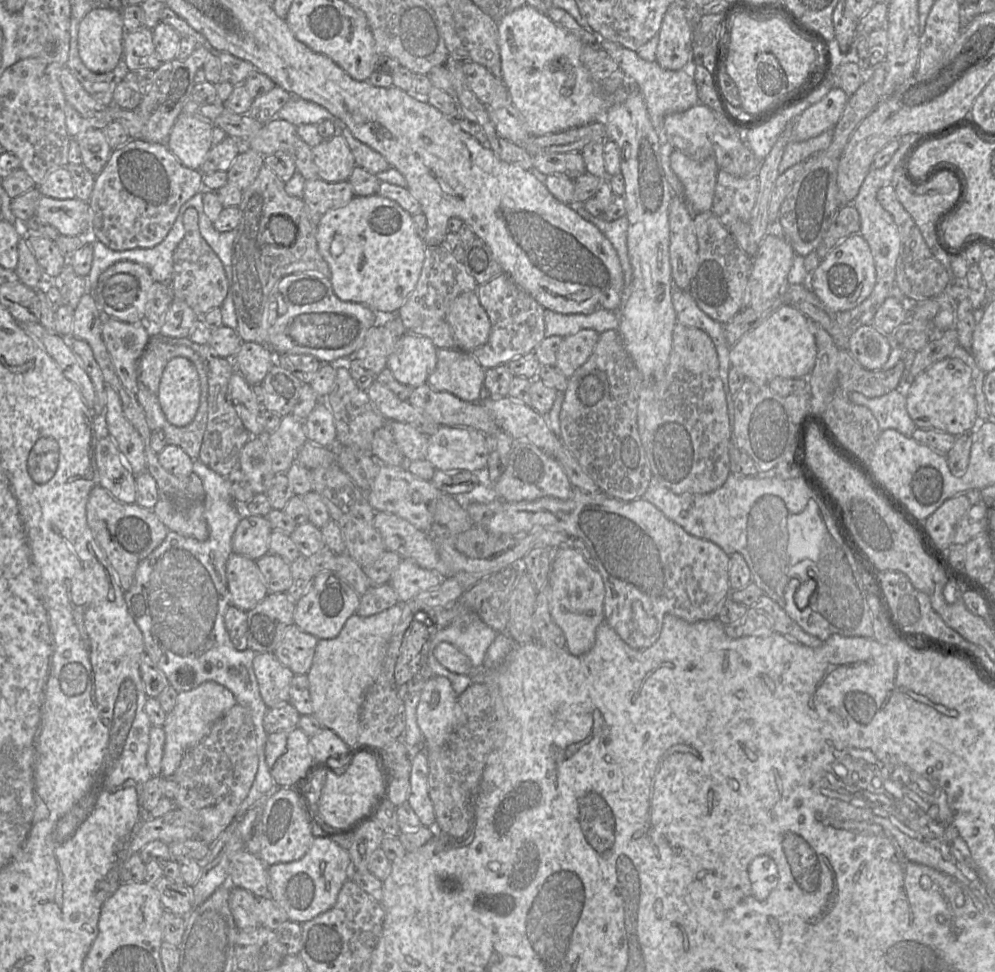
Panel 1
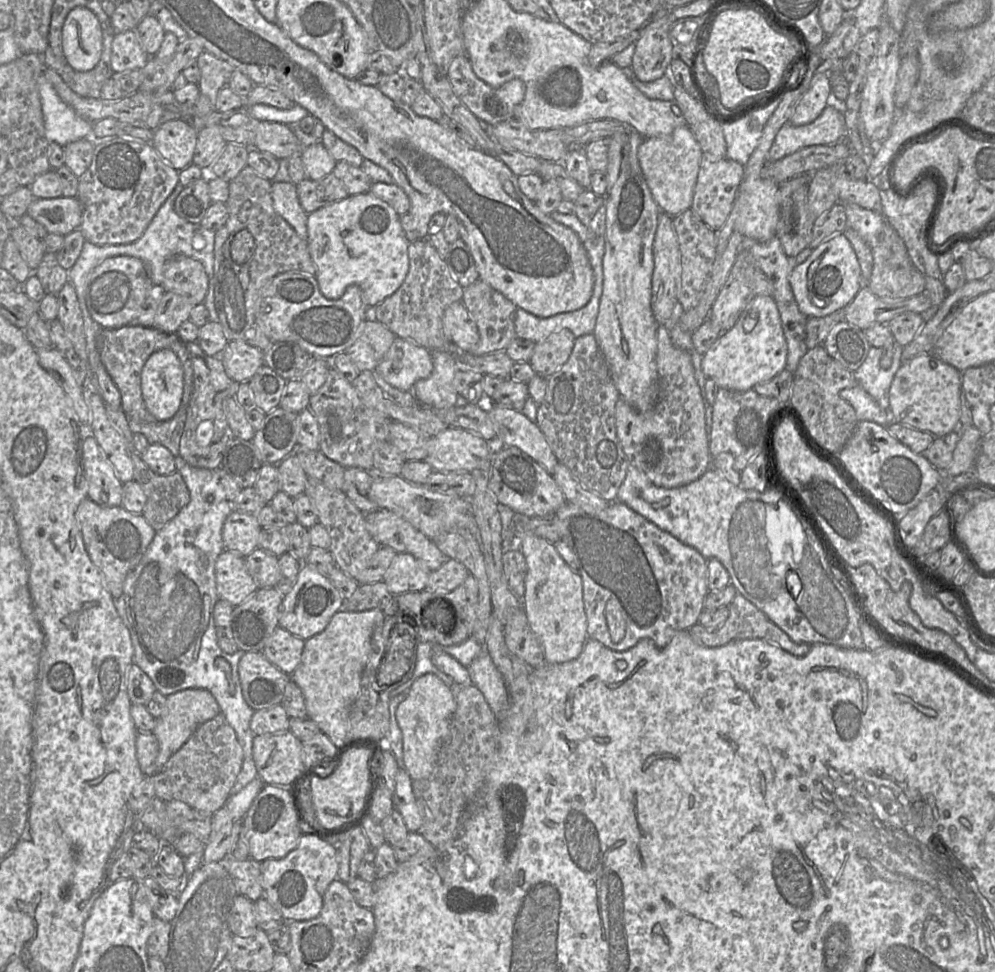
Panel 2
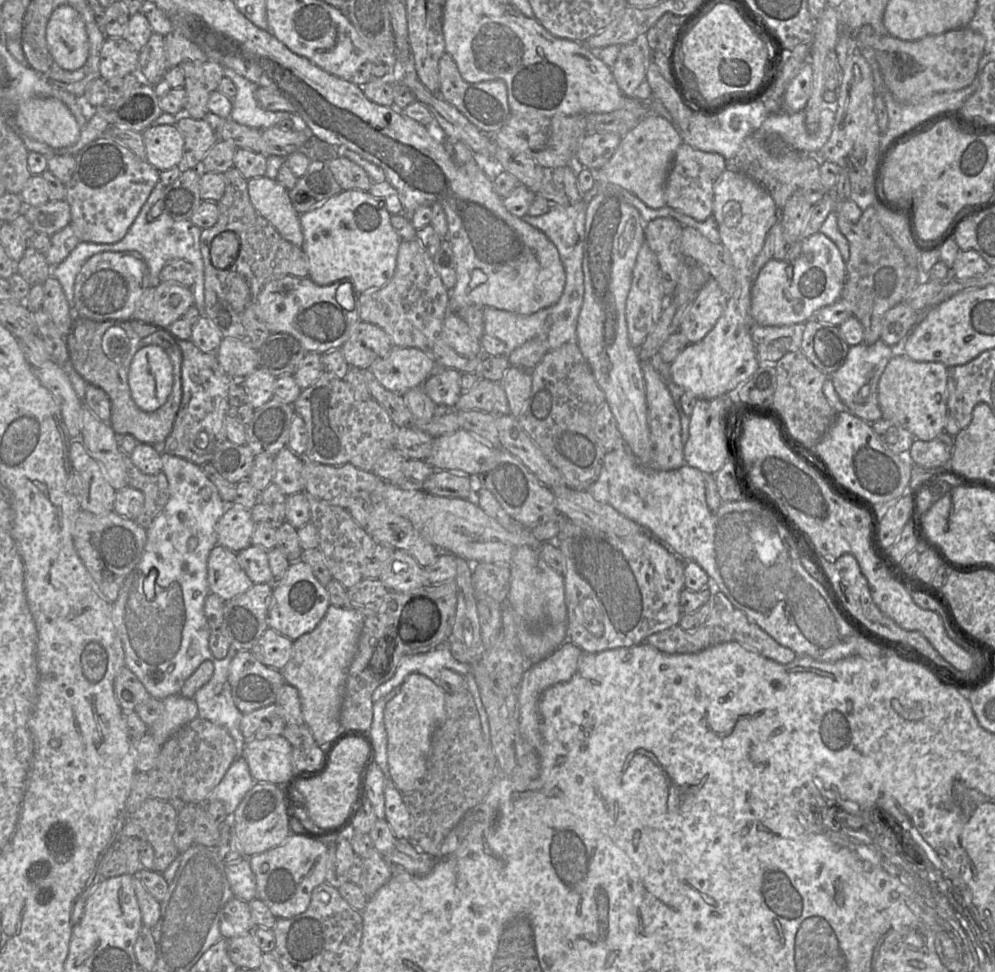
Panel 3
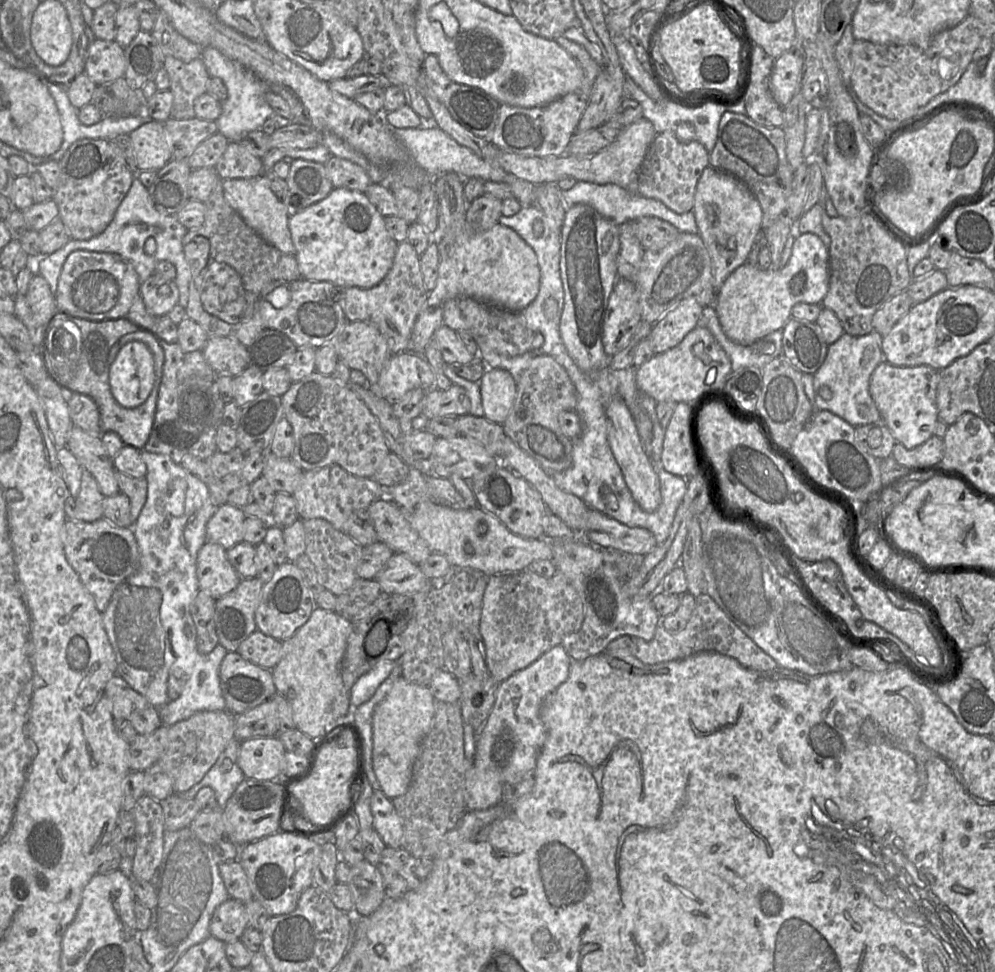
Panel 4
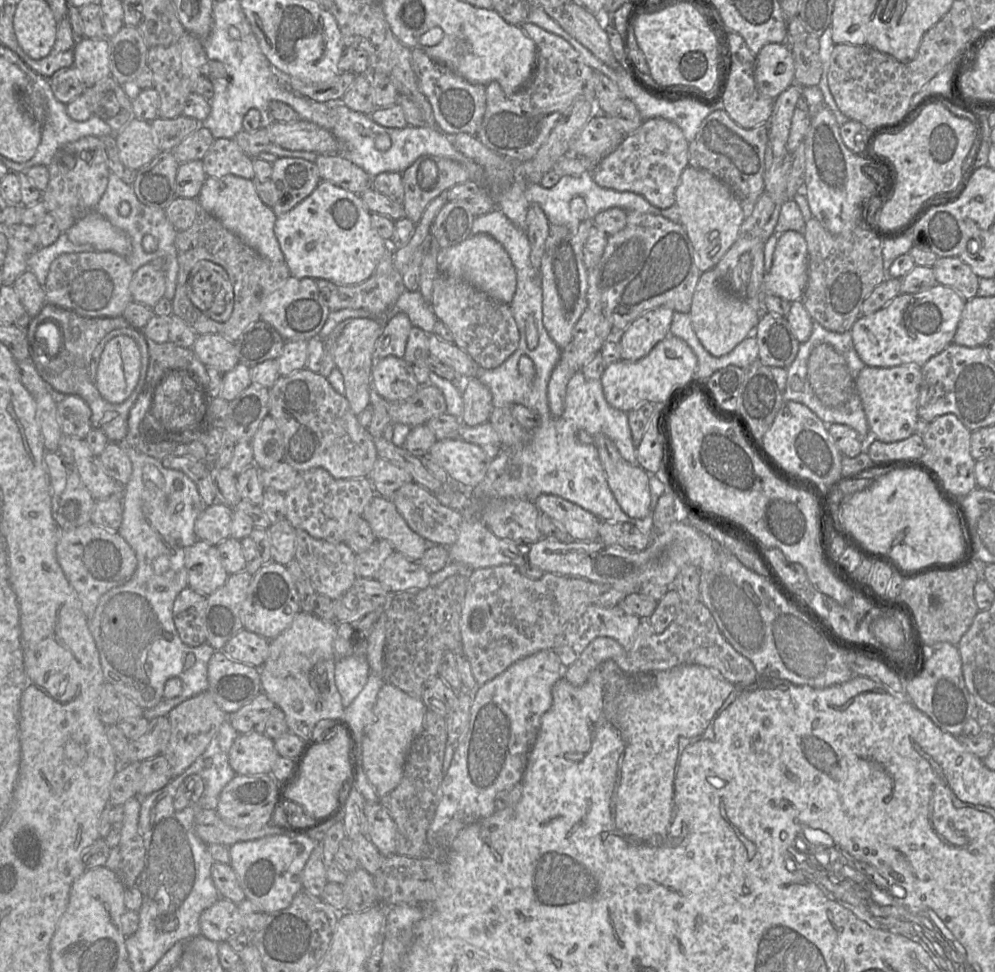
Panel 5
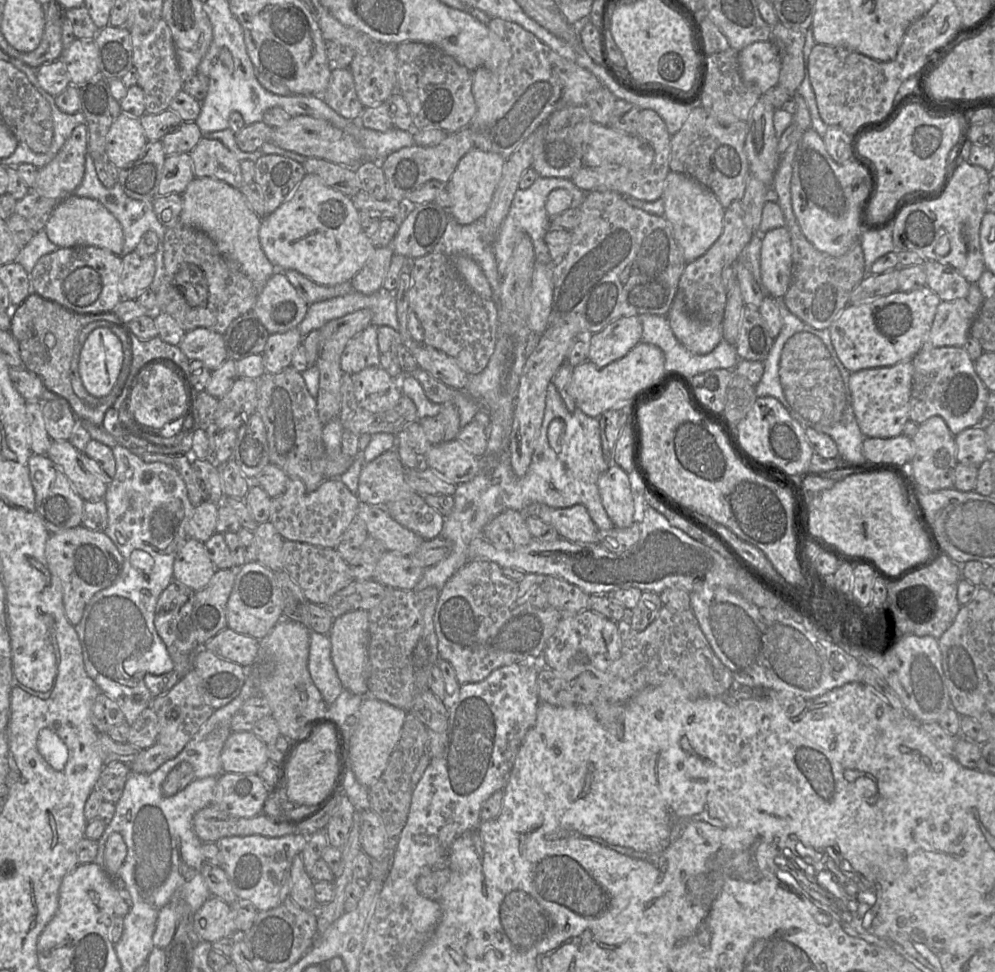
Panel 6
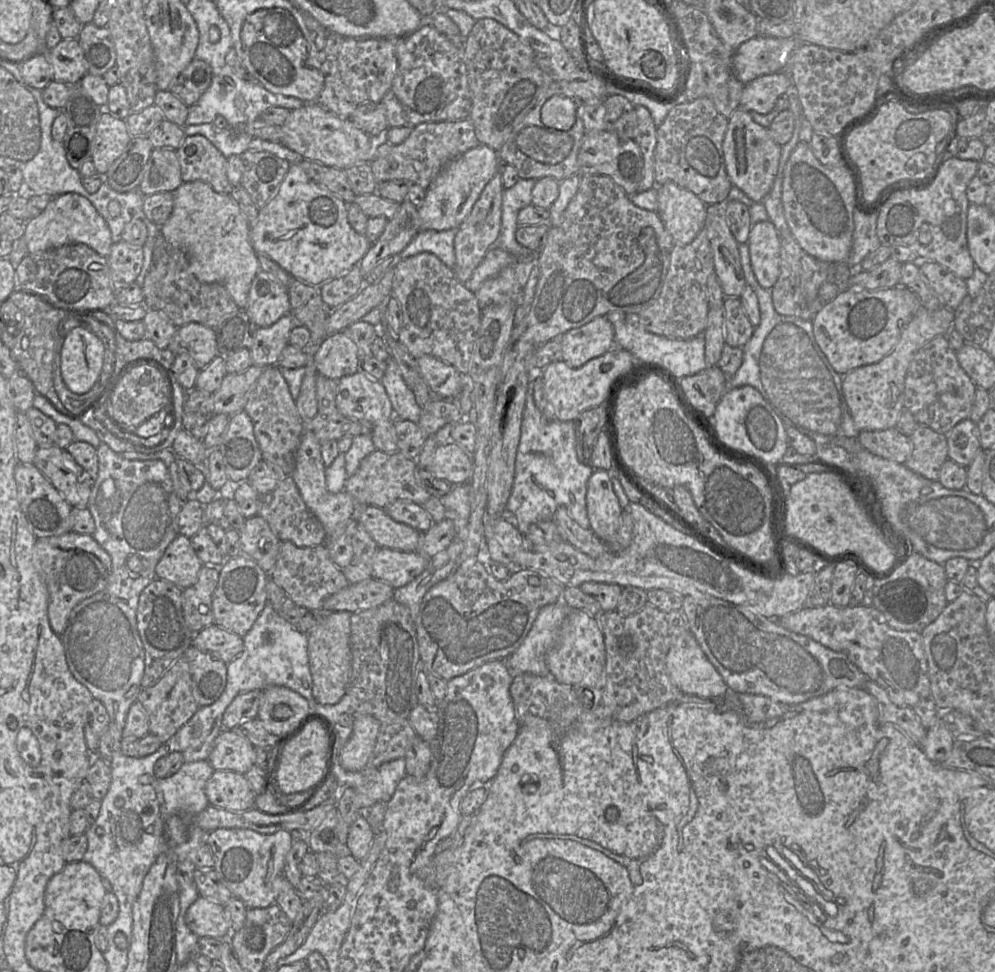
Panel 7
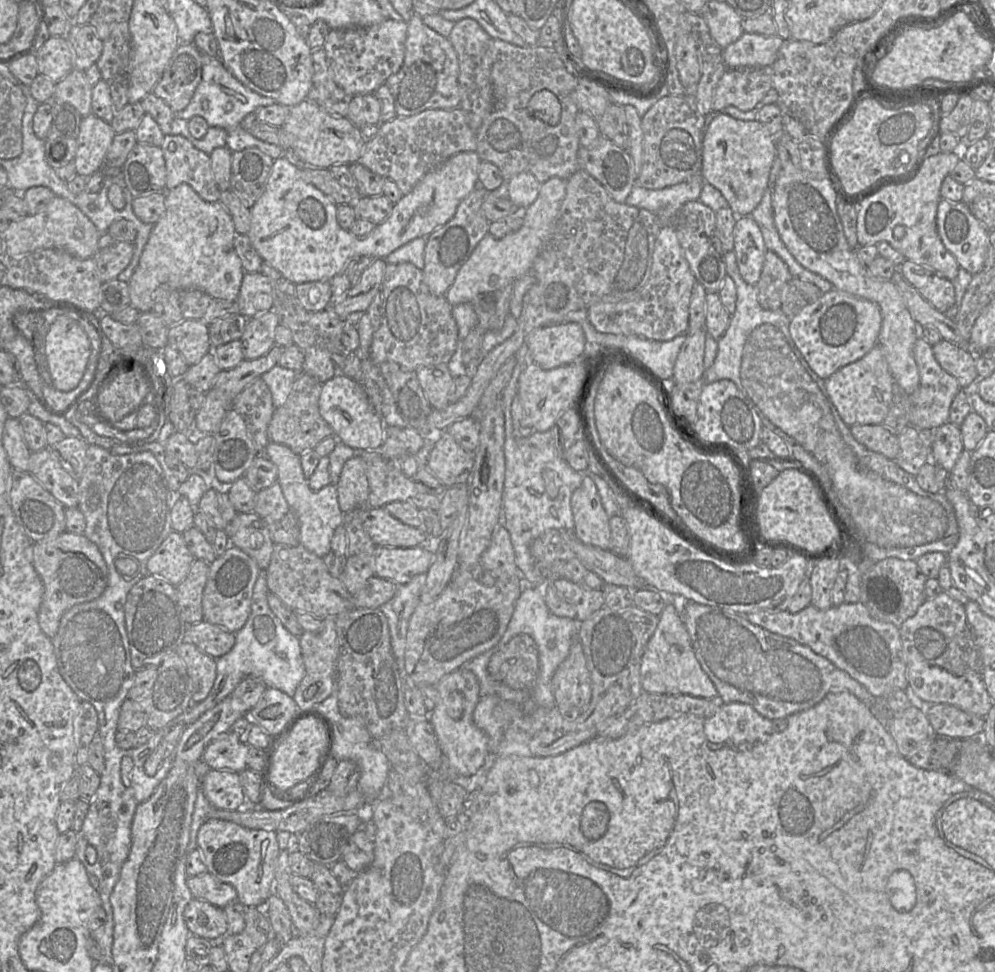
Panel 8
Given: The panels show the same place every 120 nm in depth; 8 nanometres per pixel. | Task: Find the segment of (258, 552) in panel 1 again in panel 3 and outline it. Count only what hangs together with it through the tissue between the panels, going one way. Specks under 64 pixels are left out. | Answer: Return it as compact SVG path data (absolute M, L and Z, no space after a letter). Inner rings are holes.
M228 505L216 524L217 545L238 553L252 545L255 526L249 510Z

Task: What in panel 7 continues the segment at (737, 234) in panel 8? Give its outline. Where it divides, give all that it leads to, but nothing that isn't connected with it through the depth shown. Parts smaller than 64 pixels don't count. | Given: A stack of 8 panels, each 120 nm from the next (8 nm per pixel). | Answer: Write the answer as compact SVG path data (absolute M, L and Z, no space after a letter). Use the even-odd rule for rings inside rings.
M770 221L754 223L747 240L750 262L758 284L770 290L780 274L781 239Z

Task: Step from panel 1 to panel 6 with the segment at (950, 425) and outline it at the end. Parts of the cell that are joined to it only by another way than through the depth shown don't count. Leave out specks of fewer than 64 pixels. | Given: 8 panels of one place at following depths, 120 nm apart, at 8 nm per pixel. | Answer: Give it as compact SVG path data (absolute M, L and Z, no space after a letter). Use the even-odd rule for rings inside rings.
M912 358L891 366L858 370L850 375L849 390L852 396L853 411L865 437L892 438L902 434L904 424L910 419L913 371Z

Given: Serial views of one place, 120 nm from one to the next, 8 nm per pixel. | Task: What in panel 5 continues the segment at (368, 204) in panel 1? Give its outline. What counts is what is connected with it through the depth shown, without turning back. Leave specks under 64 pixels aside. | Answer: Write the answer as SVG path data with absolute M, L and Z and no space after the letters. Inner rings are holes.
M322 180L308 197L275 221L274 233L291 276L323 279L336 285L355 285L366 281L390 246L371 226L370 216L371 212L360 195Z

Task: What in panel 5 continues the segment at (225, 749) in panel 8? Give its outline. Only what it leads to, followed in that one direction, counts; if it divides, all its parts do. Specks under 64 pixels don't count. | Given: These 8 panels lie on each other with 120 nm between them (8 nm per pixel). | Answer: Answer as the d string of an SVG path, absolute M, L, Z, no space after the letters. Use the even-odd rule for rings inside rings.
M264 733L239 734L229 751L229 764L237 775L255 776L271 774L280 755L273 739Z

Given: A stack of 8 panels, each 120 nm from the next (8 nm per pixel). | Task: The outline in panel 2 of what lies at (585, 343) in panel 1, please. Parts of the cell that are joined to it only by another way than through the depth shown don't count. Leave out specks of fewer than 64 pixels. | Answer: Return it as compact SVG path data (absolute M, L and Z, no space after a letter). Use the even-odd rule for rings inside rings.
M566 329L554 332L545 340L536 343L528 363L537 375L547 378L567 362L576 339L575 335Z

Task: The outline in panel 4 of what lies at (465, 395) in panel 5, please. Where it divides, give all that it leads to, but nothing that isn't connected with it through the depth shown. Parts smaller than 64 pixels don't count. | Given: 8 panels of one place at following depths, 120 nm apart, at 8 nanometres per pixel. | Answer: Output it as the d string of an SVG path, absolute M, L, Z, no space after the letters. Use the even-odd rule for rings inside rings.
M489 369L479 381L483 417L502 424L516 398L516 380L506 370Z

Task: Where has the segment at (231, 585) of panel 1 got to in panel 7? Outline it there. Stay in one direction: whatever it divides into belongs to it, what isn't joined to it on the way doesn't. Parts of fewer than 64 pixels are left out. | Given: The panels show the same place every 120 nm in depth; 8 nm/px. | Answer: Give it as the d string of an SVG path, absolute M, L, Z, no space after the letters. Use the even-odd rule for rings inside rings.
M178 534L155 567L157 578L165 579L181 589L194 585L203 563L196 555L190 538Z

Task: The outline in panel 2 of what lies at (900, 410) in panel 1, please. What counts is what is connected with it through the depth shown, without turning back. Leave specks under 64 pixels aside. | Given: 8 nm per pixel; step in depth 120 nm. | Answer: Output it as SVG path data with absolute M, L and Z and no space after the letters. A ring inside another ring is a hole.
M859 386L841 390L840 397L853 407L859 421L873 422L884 427L895 423L890 411L882 409L870 395Z

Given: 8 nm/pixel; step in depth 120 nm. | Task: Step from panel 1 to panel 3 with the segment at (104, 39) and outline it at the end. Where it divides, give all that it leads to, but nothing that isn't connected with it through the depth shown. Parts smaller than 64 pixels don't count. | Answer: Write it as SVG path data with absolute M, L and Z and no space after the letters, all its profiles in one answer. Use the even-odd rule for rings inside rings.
M61 5L53 11L46 28L46 41L61 68L75 71L86 64L89 57L86 24L71 6Z

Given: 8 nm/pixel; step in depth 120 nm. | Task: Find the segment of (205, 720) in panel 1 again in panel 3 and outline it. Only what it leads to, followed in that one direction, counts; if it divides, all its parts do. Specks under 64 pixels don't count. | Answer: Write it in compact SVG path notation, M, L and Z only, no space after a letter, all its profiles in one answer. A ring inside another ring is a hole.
M176 694L163 699L162 705L160 717L149 727L149 733L160 746L181 727L198 718L198 708L193 698Z

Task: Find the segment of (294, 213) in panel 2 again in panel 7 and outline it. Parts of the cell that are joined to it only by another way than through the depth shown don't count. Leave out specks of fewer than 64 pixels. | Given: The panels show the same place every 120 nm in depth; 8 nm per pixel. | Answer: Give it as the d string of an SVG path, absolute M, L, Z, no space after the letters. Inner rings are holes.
M202 181L183 182L174 192L173 210L159 228L159 234L172 246L182 247L188 256L190 271L204 283L222 284L240 309L245 309L251 283L260 271L257 253L250 242L251 226L237 202L229 194L215 192Z

